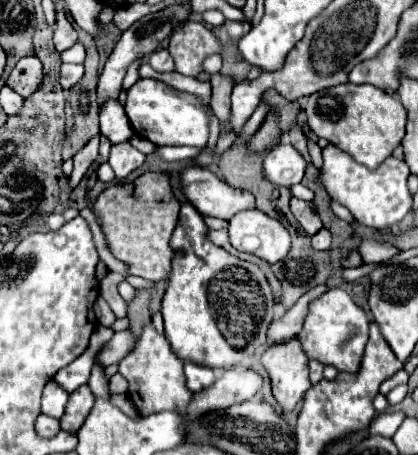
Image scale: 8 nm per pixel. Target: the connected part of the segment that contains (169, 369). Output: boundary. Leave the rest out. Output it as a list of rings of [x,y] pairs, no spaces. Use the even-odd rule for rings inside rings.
[[[152,322],[144,324],[134,350],[120,362],[120,370],[118,370],[130,384],[128,394],[134,406],[138,408],[140,416],[149,416],[154,412],[162,412],[162,410],[180,412],[188,406],[188,400],[192,398],[192,394],[188,392],[184,384],[182,366],[184,362],[172,352],[170,342],[154,330],[154,324]]]

